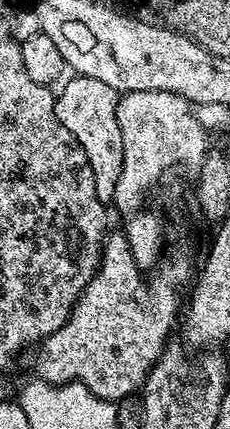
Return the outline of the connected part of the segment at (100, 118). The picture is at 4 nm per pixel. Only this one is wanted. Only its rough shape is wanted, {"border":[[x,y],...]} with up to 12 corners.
{"border":[[96,78],[60,85],[53,109],[109,202],[123,166],[119,96]]}

